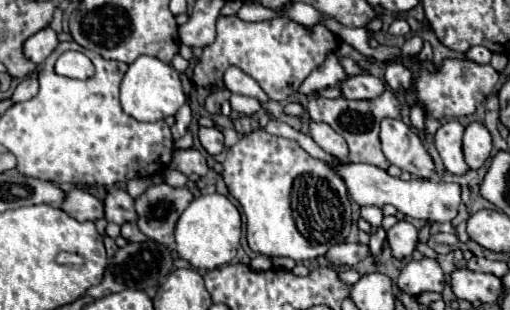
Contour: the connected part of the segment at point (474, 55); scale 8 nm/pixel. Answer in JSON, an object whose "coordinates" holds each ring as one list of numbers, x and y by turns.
{"coordinates":[[471,47,467,53,465,53,465,57,469,59,469,61,475,61,475,63,479,63,479,65,487,65,489,61,491,61,491,51,487,49,487,47]]}

